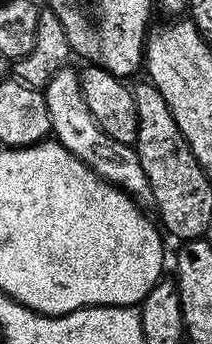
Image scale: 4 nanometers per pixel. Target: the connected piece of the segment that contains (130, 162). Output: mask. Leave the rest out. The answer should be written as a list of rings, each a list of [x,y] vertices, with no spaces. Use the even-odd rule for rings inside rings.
[[[65,66],[50,78],[44,88],[46,110],[50,110],[51,135],[63,148],[70,150],[74,158],[78,158],[94,170],[102,179],[108,180],[137,201],[144,202],[151,197],[152,191],[146,182],[146,170],[142,170],[142,162],[138,158],[135,147],[131,144],[114,142],[110,134],[106,134],[98,126],[94,114],[90,114],[90,106],[82,98],[79,71],[72,66]]]

